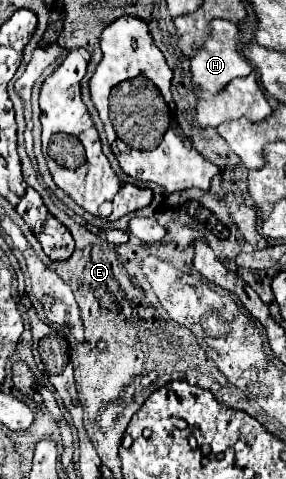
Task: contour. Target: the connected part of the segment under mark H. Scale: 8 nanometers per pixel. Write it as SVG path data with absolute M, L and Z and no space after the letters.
M214 19L210 23L212 27L212 35L210 39L196 51L196 55L190 61L190 69L192 69L192 81L196 83L196 95L198 97L214 97L218 95L234 77L244 77L252 71L250 63L236 51L236 47L240 45L240 27L232 21L224 21L224 19Z

